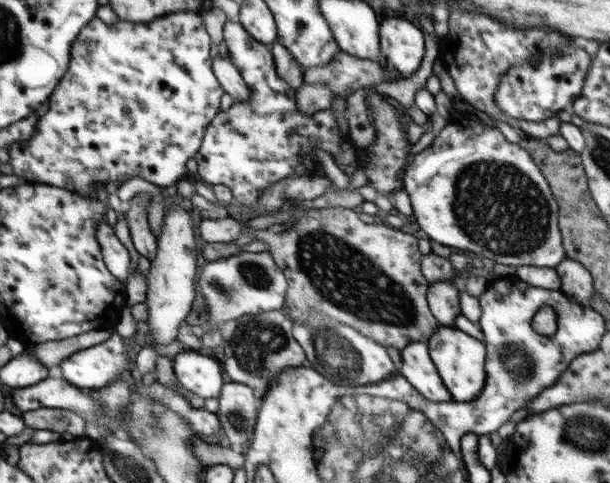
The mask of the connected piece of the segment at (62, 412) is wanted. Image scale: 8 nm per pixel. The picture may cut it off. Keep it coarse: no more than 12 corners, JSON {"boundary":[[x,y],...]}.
{"boundary":[[68,409],[22,413],[26,427],[84,437],[85,423]]}

